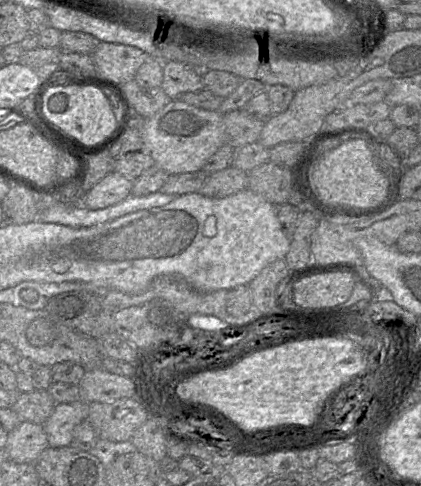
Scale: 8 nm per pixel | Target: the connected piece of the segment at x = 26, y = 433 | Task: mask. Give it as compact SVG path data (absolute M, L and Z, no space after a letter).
M22 421L8 432L5 451L16 463L34 463L42 451L49 447L43 425Z

